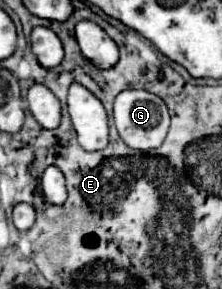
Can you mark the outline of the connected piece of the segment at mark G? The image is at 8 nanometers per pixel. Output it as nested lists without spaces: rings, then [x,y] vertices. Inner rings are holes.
[[[121,91],[115,99],[113,107],[113,117],[115,117],[115,127],[121,135],[121,139],[137,151],[147,151],[147,149],[157,149],[163,145],[167,131],[169,131],[169,111],[167,105],[163,103],[161,97],[149,93],[149,91]]]

